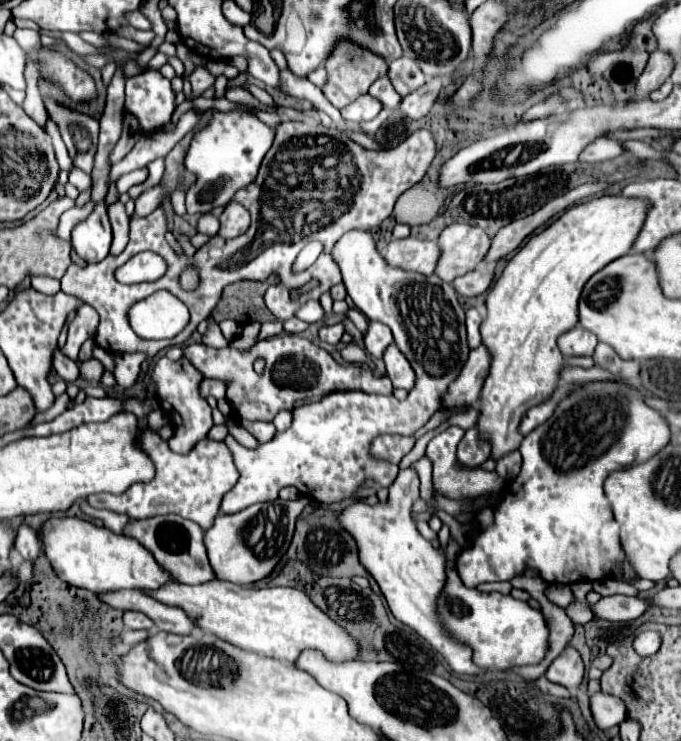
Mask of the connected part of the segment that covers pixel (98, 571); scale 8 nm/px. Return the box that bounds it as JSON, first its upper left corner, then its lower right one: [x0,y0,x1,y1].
[42,519,176,595]

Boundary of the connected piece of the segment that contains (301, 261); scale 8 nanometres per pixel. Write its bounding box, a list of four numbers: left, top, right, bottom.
[294,243,322,269]

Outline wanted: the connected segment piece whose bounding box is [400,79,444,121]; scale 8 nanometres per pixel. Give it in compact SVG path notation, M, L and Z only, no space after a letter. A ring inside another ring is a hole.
M428 79L426 85L422 85L420 89L412 91L410 95L406 95L400 103L400 111L408 117L408 119L422 119L428 115L428 111L432 109L440 89L442 89L442 79Z

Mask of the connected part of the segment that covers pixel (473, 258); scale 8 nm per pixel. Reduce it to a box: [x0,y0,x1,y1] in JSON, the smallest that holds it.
[436,223,492,283]

